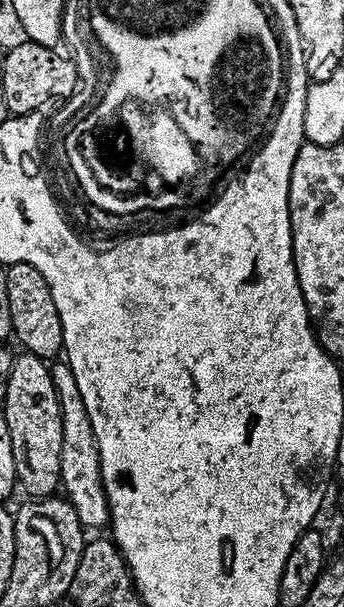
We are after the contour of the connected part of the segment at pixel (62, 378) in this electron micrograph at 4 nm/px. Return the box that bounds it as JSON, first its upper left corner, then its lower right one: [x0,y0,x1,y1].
[50,362,110,529]

